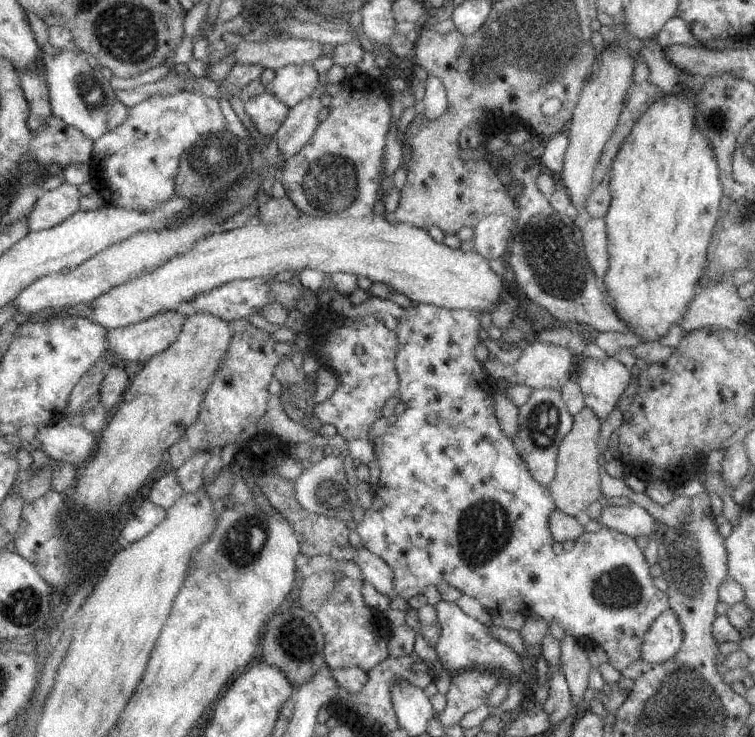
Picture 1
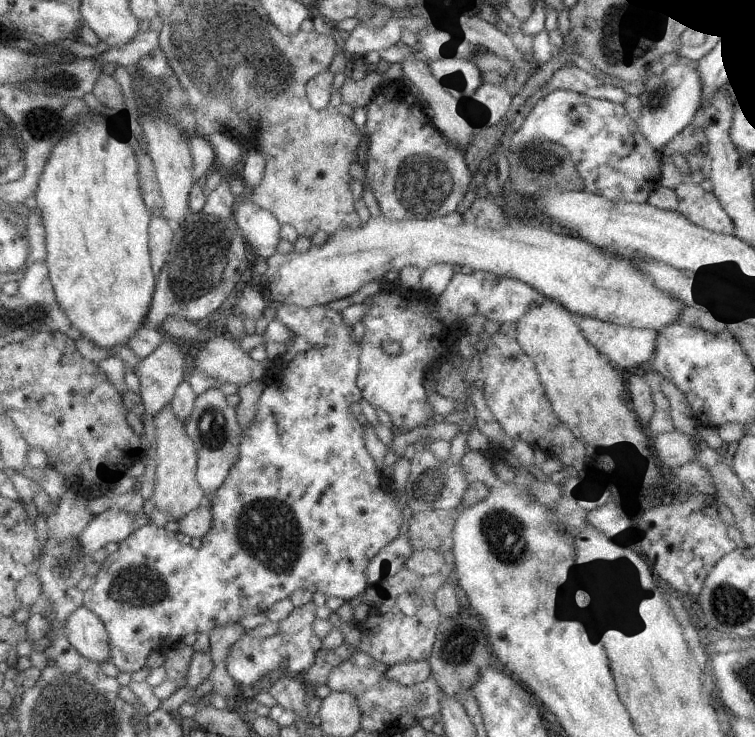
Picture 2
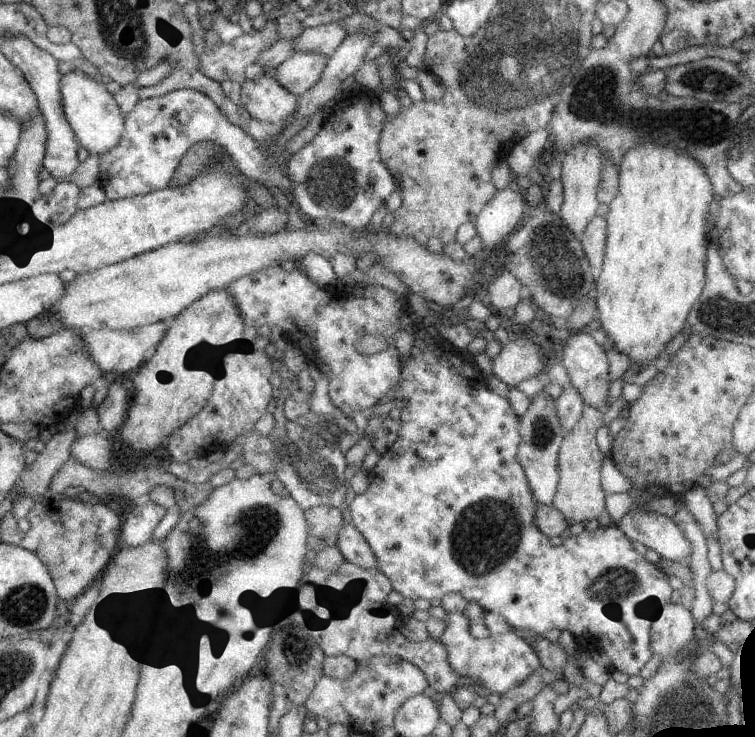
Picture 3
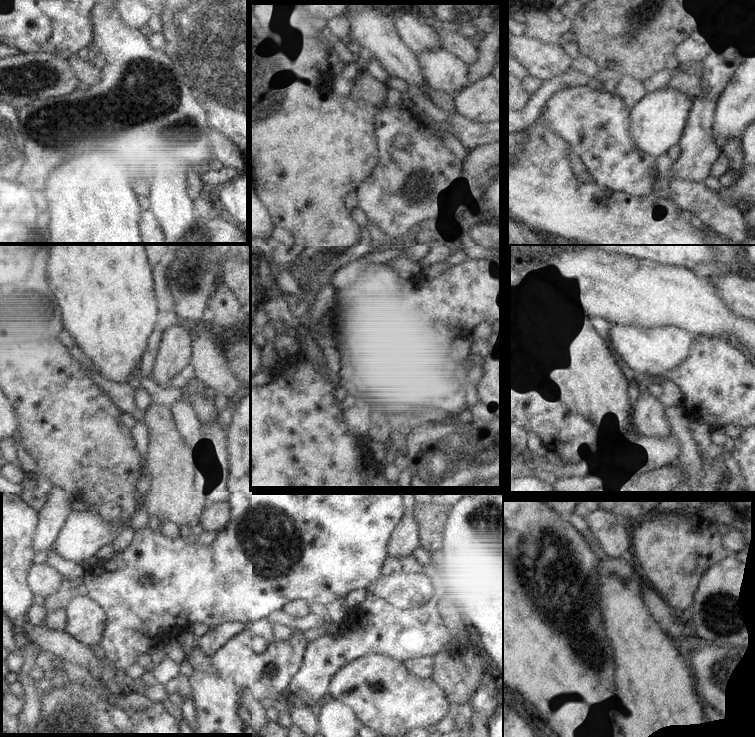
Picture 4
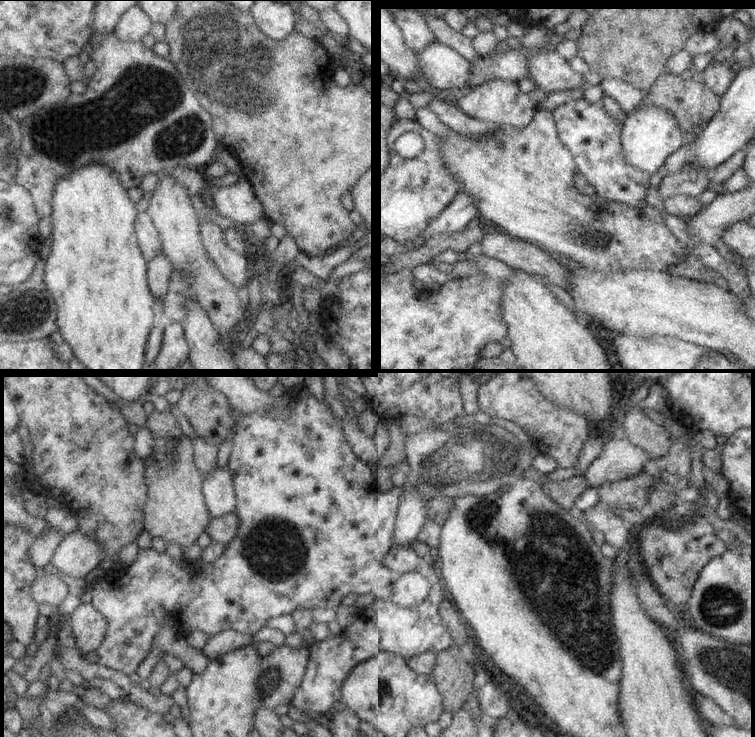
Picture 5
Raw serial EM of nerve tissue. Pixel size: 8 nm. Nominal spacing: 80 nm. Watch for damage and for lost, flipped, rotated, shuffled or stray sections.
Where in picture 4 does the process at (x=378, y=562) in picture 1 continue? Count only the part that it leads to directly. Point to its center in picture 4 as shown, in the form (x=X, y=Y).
(x=406, y=539)

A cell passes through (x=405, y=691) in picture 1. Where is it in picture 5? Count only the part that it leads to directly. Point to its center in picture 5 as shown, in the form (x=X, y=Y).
(x=345, y=724)

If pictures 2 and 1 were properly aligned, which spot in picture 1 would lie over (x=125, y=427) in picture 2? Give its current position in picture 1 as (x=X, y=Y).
(x=629, y=427)

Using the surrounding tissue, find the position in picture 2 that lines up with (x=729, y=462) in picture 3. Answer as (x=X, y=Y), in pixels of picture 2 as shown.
(x=25, y=462)

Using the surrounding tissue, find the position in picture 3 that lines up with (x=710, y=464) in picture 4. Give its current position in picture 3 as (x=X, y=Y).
(x=51, y=465)

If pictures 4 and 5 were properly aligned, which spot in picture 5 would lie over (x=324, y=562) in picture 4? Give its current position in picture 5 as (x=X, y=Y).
(x=330, y=567)

